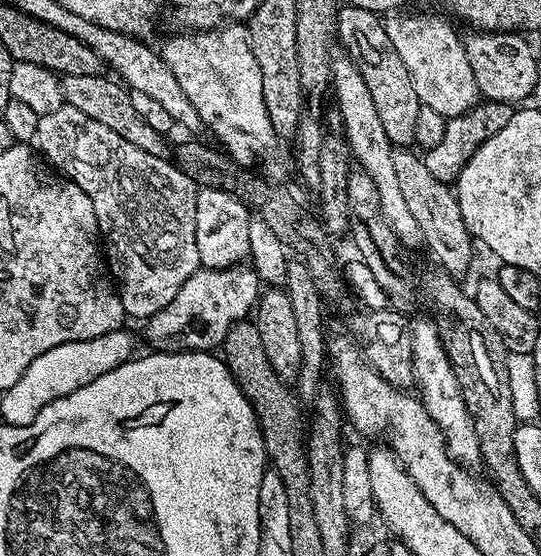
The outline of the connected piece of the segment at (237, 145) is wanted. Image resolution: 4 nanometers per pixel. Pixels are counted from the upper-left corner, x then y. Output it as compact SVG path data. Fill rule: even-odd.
M229 25L217 29L217 53L221 53L221 57L213 55L213 49L207 49L204 33L174 34L169 37L173 39L160 45L159 52L199 113L202 124L207 131L209 127L228 158L236 160L240 168L259 169L266 179L281 181L285 179L285 163L281 160L282 144L271 125L271 117L267 115L267 105L263 105L263 73L259 73L259 65L252 61L229 63L247 47L242 28L240 31L237 27L240 26ZM232 77L235 77L235 81Z

